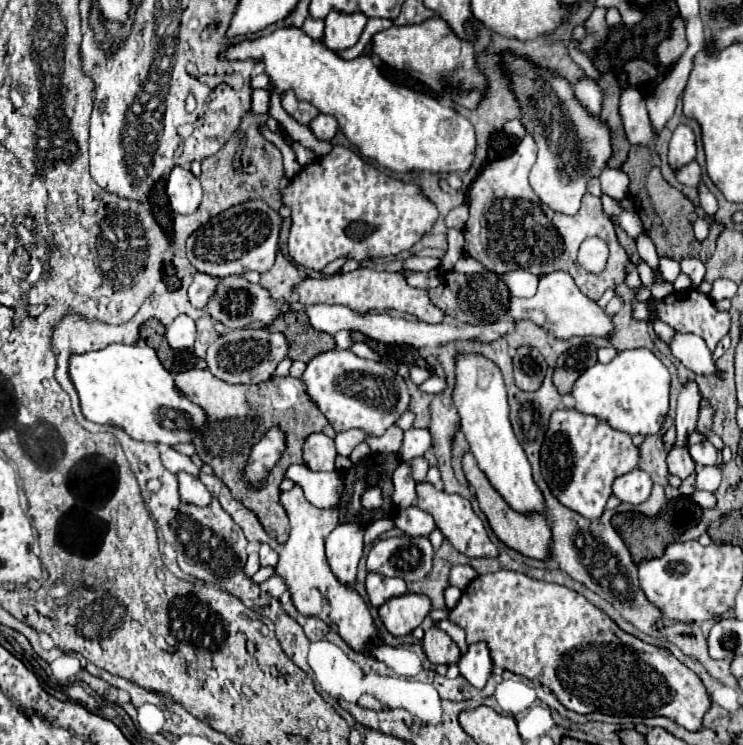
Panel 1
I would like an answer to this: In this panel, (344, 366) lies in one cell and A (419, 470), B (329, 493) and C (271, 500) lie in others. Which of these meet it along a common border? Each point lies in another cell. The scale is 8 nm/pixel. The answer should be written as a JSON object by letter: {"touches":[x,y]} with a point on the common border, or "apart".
{"A":"apart","B":"apart","C":{"touches":[317,406]}}

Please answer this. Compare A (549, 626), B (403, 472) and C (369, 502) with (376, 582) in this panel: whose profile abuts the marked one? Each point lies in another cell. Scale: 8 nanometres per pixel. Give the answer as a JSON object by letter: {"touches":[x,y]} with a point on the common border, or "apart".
{"A":"apart","B":"apart","C":"apart"}

